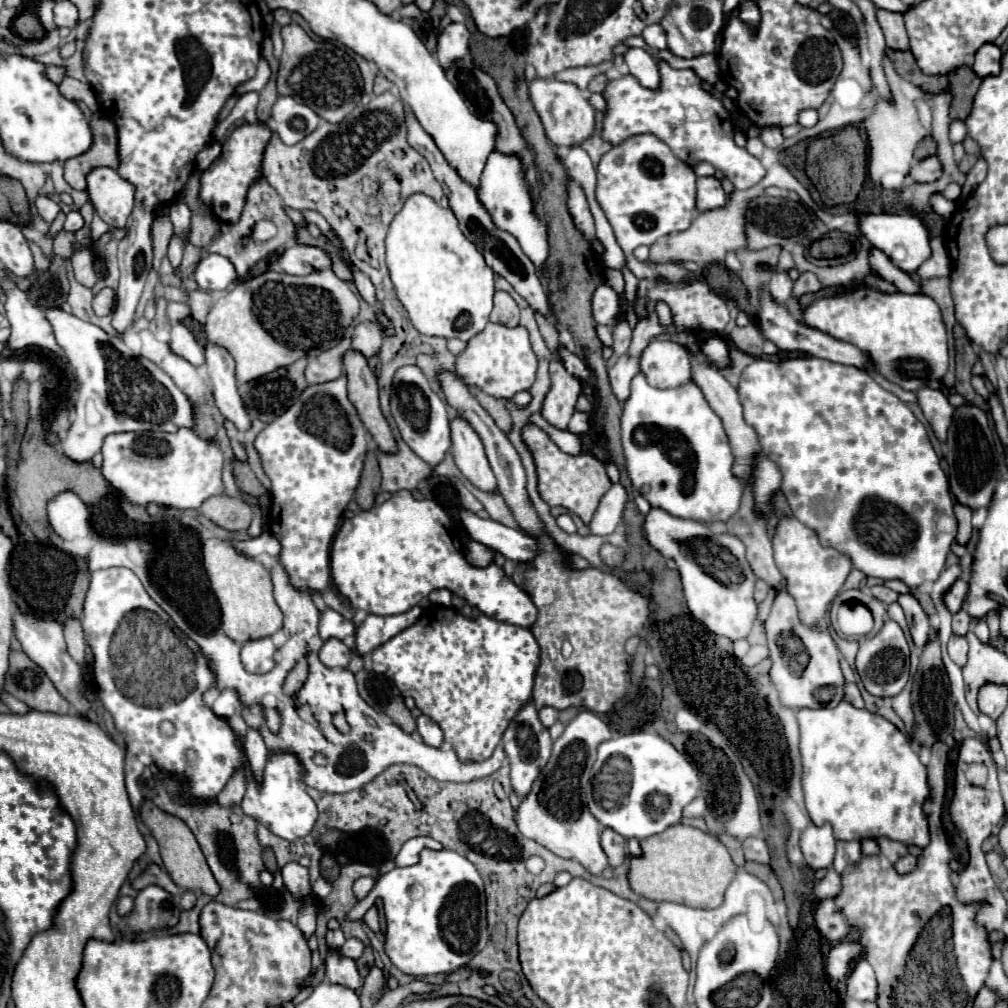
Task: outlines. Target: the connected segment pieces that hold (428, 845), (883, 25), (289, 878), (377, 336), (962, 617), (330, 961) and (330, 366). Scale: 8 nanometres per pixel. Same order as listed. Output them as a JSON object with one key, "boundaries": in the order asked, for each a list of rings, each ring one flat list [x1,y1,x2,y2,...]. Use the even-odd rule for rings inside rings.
{"boundaries":[[[414,837,408,839,402,849,396,853,394,863,396,867,406,867,406,865,414,865,418,861,418,855,422,849,442,849,442,845,438,841,434,841,432,837]],[[876,9,876,19,880,23,880,29,884,33,886,45,892,49,908,49,908,33,904,27,904,19,900,13,892,11,880,11]],[[288,863,286,867,282,867,282,877,284,877,286,889,292,891,298,899,306,899,310,895,312,885,310,885,306,867,302,867,298,863]],[[364,321,354,327,354,341,352,347,364,353,366,357,372,357,374,353,380,351,382,345,382,331,380,325,374,321]],[[960,609,956,615,954,615,954,623,952,623,952,633,954,635,966,635,970,629,970,617,964,609]],[[328,947,328,955,326,955,326,977,332,983,350,987,354,991,358,987,362,987,362,979,358,975,358,969,356,969,354,959,340,957,338,955,338,947]],[[352,327,346,328,336,347,320,353,318,357,314,357,308,363,308,367,306,367,306,381,310,385,326,383,326,381,338,379,342,375,342,369,344,369,342,353,344,353,344,350,348,350,351,345,352,332]]]}

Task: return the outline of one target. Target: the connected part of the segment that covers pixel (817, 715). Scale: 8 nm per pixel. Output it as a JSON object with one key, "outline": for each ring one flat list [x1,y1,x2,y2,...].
{"outline":[[842,701,834,709,800,709,796,711,796,715,800,723,802,787,806,809,814,825,820,827,824,823,830,823,836,839,842,841,888,837,906,845,926,847,930,841,930,831,922,805,930,795,930,785,926,767,920,763,906,735,884,717,864,709,856,709,848,701]]}

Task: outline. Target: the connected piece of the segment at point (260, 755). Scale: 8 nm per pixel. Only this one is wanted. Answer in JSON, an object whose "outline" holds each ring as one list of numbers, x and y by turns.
{"outline":[[252,727,248,729,244,749,248,753,248,761,250,761,252,771,260,777,262,775,262,769,264,769,264,763,266,763,266,757,268,757,268,749,266,749,264,737,260,735,258,729,252,729]]}

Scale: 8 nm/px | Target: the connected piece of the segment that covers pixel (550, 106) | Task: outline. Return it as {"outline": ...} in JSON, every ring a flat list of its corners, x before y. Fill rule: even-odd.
{"outline":[[532,79,528,81,528,93,532,105,544,125,546,137,558,149,568,149,572,145,580,145,594,133,594,107,588,103,584,91,580,91,574,83,564,83,556,79]]}

